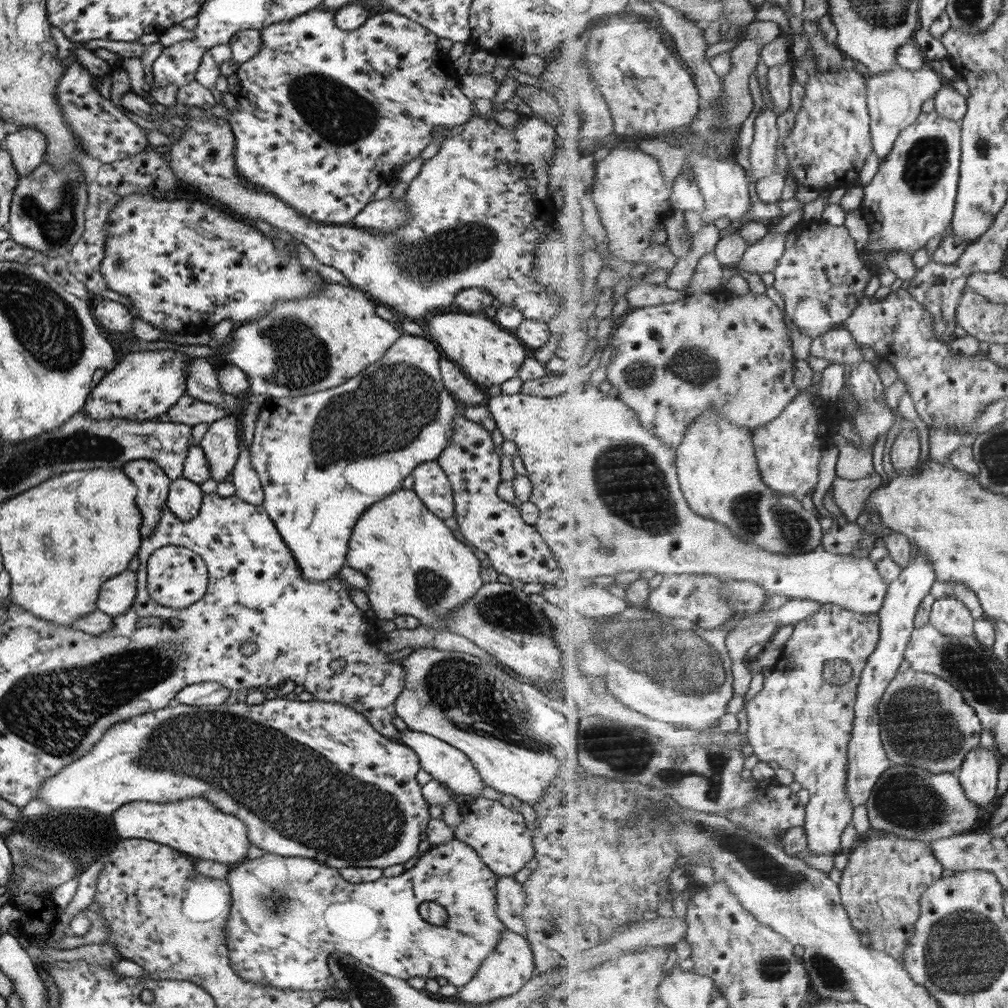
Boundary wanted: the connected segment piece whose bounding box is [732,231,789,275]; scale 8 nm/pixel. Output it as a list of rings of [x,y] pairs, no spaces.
[[[788,232],[785,233],[769,233],[765,238],[762,238],[757,244],[752,244],[748,251],[745,252],[741,262],[738,266],[732,266],[737,270],[744,270],[745,272],[752,272],[758,275],[766,272],[774,272],[776,266],[780,263],[781,257],[784,255],[786,249],[786,238]]]

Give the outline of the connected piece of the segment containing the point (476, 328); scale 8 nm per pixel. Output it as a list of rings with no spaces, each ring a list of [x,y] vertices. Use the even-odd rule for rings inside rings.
[[[445,310],[443,314],[439,312],[427,318],[427,332],[443,352],[444,359],[455,364],[463,376],[473,381],[479,389],[500,386],[505,380],[515,377],[525,359],[525,350],[517,338],[487,317]]]

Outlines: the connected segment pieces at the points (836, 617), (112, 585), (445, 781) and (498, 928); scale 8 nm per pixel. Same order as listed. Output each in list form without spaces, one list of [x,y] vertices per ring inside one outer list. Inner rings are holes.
[[[822,604],[820,610],[817,610],[817,614],[811,616],[796,624],[791,637],[787,640],[783,646],[783,654],[779,662],[783,664],[781,670],[771,670],[767,673],[767,677],[764,682],[763,690],[760,690],[751,700],[745,703],[745,710],[748,712],[748,719],[750,722],[747,737],[753,746],[753,753],[761,761],[776,762],[781,768],[788,769],[794,775],[794,780],[797,781],[802,788],[810,791],[810,801],[806,804],[806,824],[805,831],[808,836],[808,850],[809,853],[823,856],[823,855],[836,855],[841,850],[841,836],[845,832],[845,828],[849,826],[851,820],[853,820],[853,812],[855,807],[852,798],[848,795],[848,766],[849,766],[849,749],[850,742],[852,742],[852,732],[854,729],[854,723],[856,722],[856,702],[858,697],[858,687],[862,681],[862,674],[864,668],[868,663],[869,657],[876,651],[878,642],[880,639],[880,617],[878,614],[860,614],[852,612],[852,610],[841,607],[839,604]],[[834,658],[840,658],[846,661],[852,667],[852,676],[849,681],[842,685],[829,684],[825,678],[823,678],[823,670],[825,670],[825,662],[827,660],[833,660]]]
[[[134,571],[123,572],[104,580],[98,588],[95,606],[108,616],[119,616],[128,610],[134,601],[136,576]]]
[[[409,729],[399,732],[398,741],[408,746],[417,755],[421,770],[427,772],[431,778],[438,780],[453,795],[469,794],[473,798],[481,797],[480,792],[484,787],[483,781],[479,778],[471,761],[457,748],[437,737]]]
[[[456,839],[449,840],[449,843],[432,846],[428,851],[418,855],[417,862],[409,869],[405,869],[398,876],[393,878],[381,877],[375,881],[366,881],[361,884],[351,884],[343,880],[338,869],[334,869],[313,860],[299,857],[283,857],[264,853],[260,858],[253,860],[245,859],[239,864],[231,867],[224,881],[230,889],[230,909],[225,925],[225,946],[229,949],[229,965],[233,972],[249,982],[256,982],[261,985],[274,986],[275,988],[289,988],[291,990],[331,990],[336,983],[331,971],[325,965],[325,959],[333,951],[353,957],[357,963],[375,969],[389,976],[401,980],[413,978],[413,976],[425,976],[427,979],[443,977],[448,984],[456,987],[463,986],[472,979],[477,967],[493,952],[494,944],[503,930],[503,923],[496,917],[495,912],[495,884],[497,877],[477,857],[477,854],[465,844]],[[421,902],[435,902],[442,906],[447,913],[446,922],[443,925],[431,925],[419,917],[417,907]]]

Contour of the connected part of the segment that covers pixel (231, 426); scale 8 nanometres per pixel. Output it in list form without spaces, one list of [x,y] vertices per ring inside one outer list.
[[[233,415],[208,424],[199,443],[209,468],[209,479],[221,483],[232,473],[239,454],[239,419]]]

